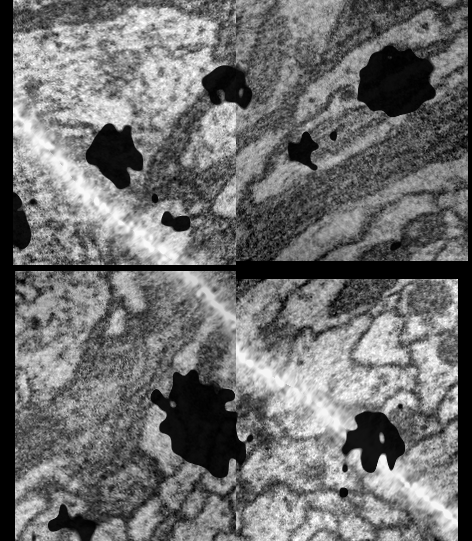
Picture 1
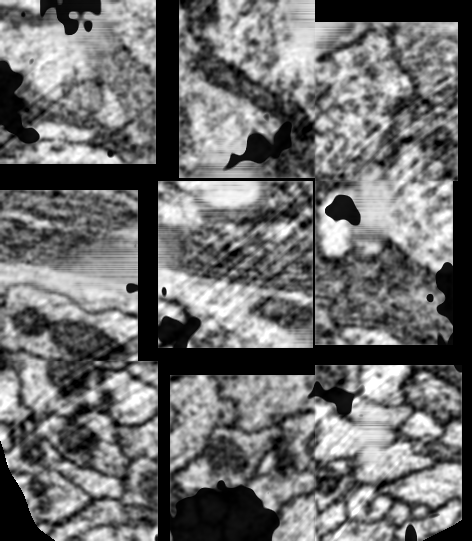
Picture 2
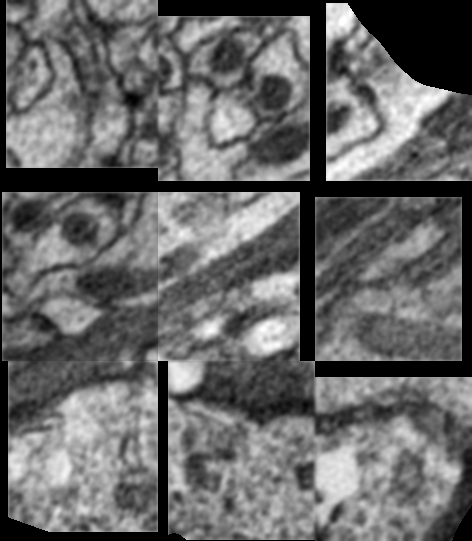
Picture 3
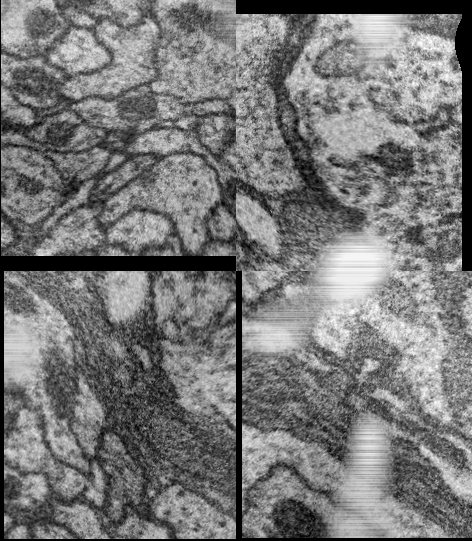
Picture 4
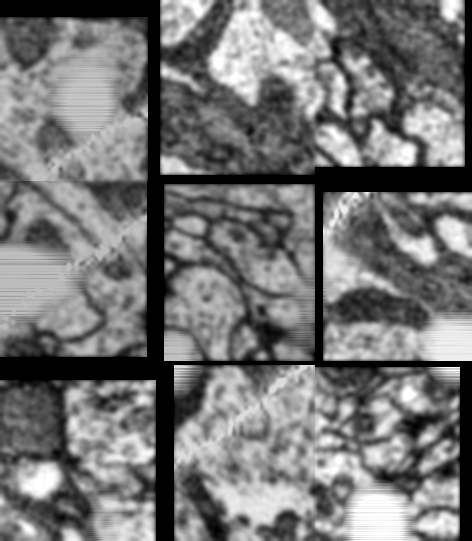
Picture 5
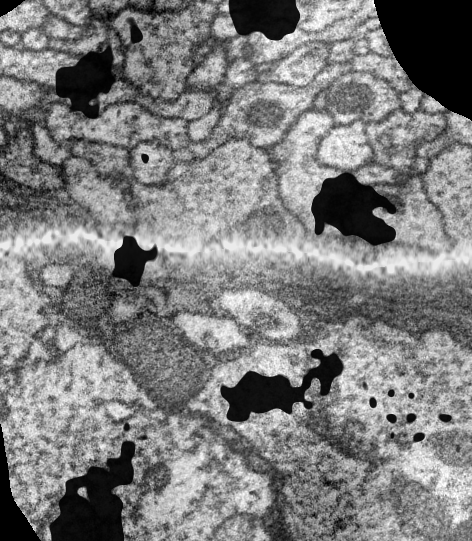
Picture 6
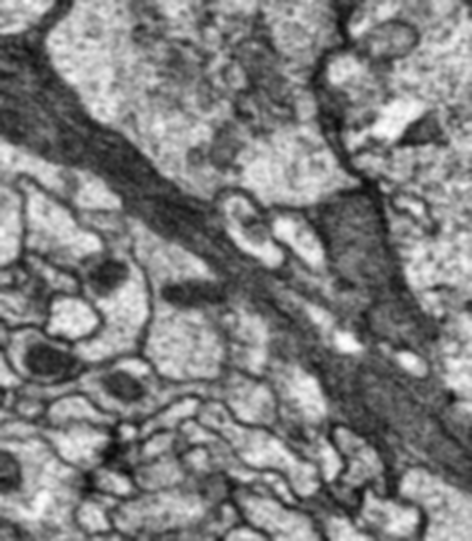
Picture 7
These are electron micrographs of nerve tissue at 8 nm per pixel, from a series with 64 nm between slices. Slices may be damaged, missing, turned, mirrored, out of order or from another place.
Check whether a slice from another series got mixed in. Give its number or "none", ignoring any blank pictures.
none

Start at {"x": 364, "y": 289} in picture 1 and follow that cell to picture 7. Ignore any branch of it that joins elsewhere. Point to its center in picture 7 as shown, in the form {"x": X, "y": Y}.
{"x": 51, "y": 230}

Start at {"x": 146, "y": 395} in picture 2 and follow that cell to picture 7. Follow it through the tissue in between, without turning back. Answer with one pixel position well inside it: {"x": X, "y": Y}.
{"x": 70, "y": 315}

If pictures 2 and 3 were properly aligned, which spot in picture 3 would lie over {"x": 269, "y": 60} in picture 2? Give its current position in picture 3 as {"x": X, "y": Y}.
{"x": 363, "y": 442}

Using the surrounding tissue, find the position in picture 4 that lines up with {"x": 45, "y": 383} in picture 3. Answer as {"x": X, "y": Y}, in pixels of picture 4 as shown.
{"x": 176, "y": 435}

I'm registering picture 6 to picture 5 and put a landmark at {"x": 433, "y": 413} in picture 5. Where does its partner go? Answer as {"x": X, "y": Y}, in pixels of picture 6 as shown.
{"x": 250, "y": 88}

